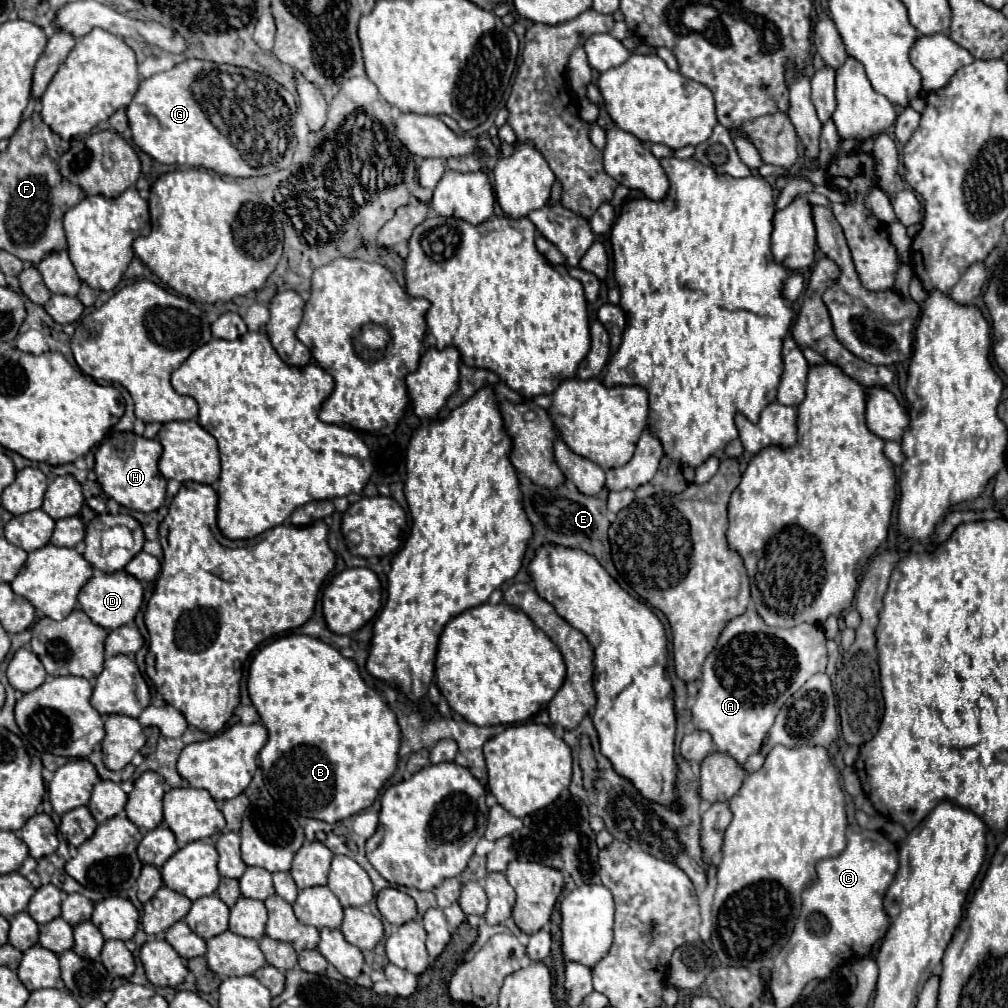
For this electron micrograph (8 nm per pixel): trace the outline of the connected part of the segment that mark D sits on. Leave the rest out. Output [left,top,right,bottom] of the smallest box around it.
[79,570,143,630]

